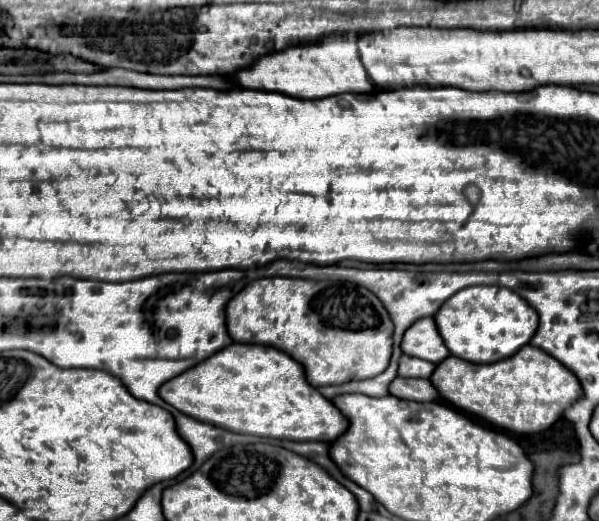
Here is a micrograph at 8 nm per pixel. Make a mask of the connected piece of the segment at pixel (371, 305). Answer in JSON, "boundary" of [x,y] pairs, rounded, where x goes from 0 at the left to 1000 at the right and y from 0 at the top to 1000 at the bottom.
{"boundary":[[[431,534],[377,587],[377,626],[391,656],[457,664],[497,691],[521,741],[624,726],[648,706],[658,622],[628,564],[584,541]]]}

